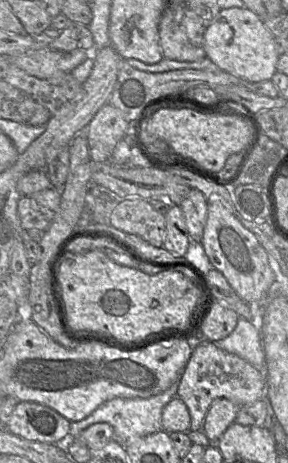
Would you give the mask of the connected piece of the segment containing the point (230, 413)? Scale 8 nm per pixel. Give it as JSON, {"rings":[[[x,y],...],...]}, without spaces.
{"rings":[[[228,399],[213,400],[206,414],[202,432],[212,442],[216,443],[226,429],[235,422],[240,406]]]}

